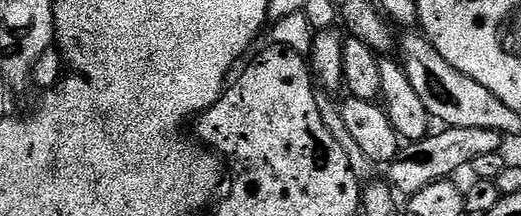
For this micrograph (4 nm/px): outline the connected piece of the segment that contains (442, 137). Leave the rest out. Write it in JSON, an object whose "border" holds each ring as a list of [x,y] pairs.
{"border":[[[464,126],[463,128],[443,127],[438,131],[424,137],[423,140],[407,143],[399,151],[398,156],[389,163],[389,183],[399,193],[402,191],[403,197],[409,198],[414,193],[424,190],[424,186],[428,186],[432,182],[453,177],[455,175],[453,172],[457,168],[464,167],[465,169],[480,155],[499,151],[503,147],[501,144],[504,143],[502,133],[496,130],[479,130],[472,126]]]}

